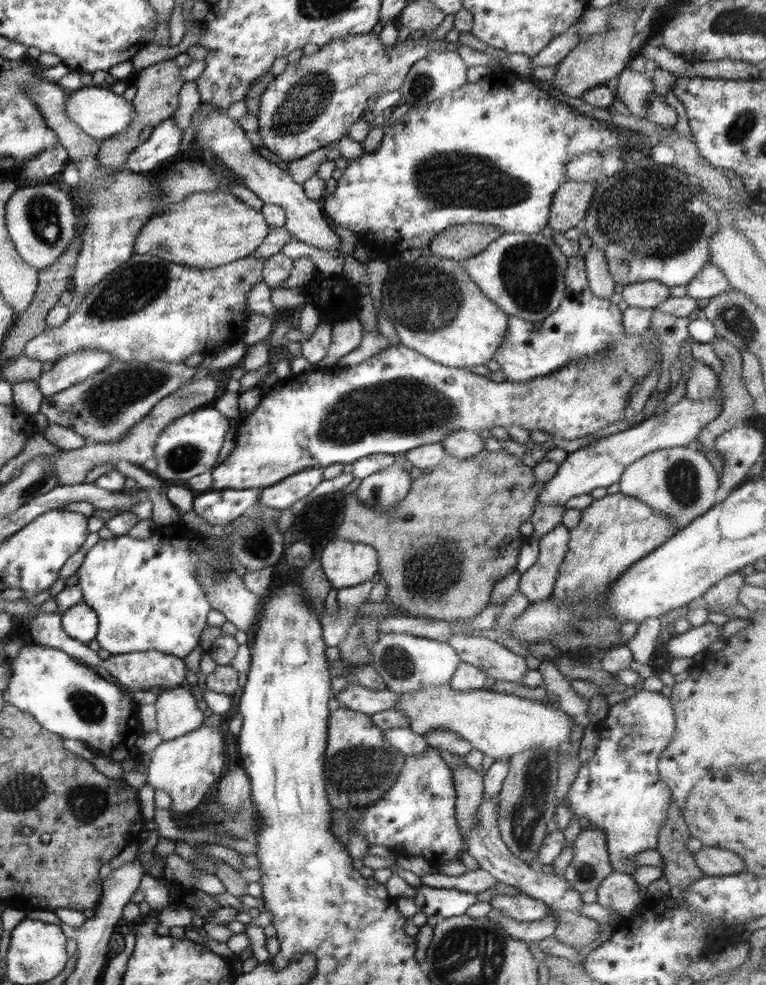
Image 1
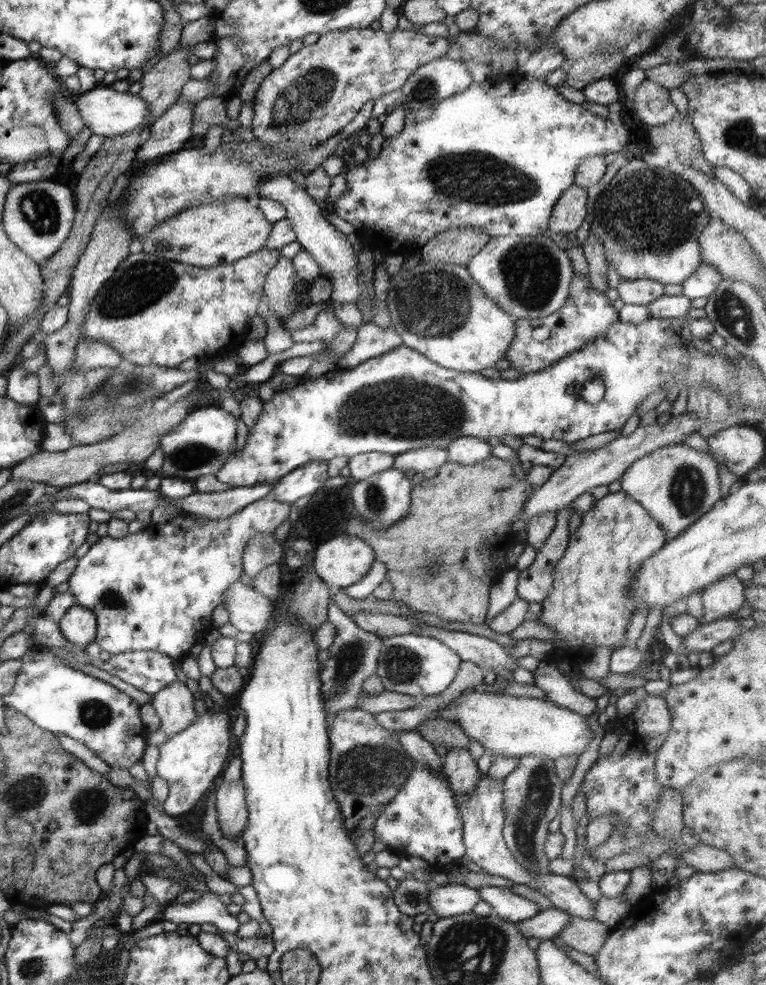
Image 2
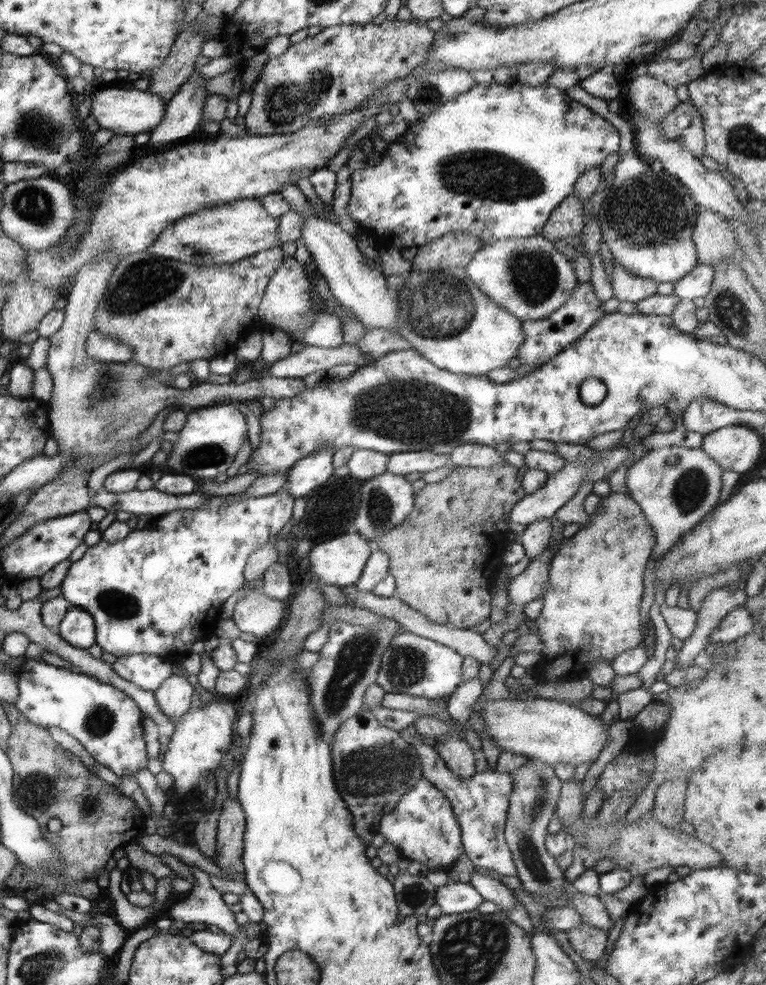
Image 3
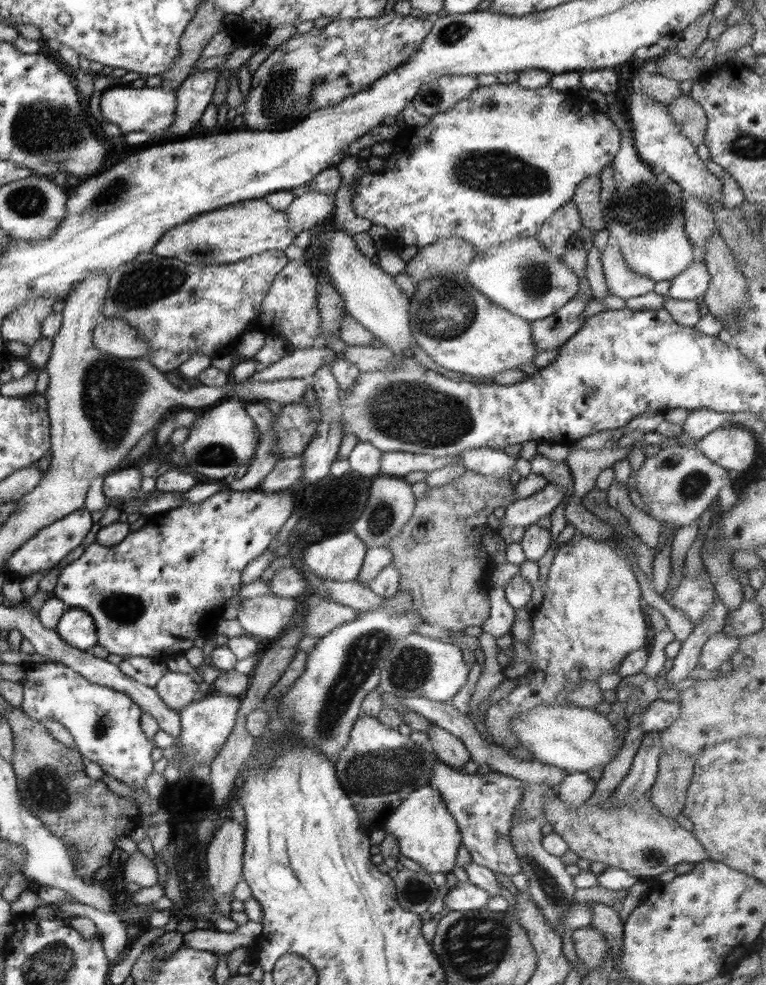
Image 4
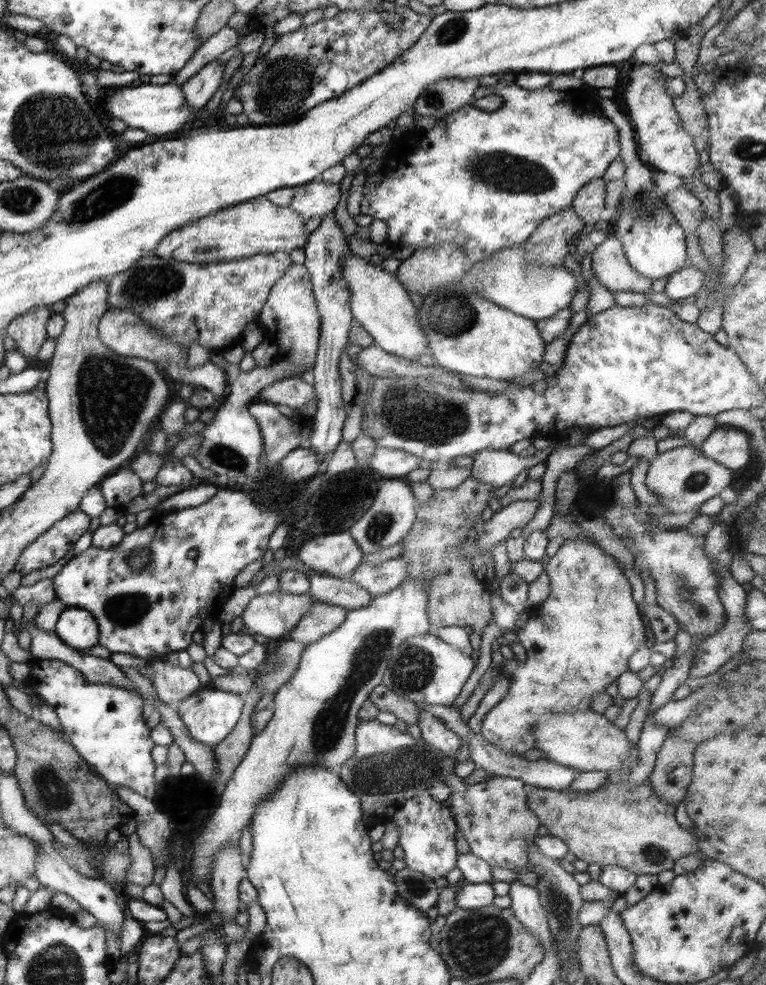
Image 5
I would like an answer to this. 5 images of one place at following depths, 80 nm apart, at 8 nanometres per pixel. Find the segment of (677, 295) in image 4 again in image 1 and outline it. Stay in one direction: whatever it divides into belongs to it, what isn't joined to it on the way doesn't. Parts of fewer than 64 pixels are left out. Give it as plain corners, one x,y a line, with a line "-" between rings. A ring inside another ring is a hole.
707,262
702,270
686,285
687,296
704,303
718,293
730,288
729,280
721,272
721,268

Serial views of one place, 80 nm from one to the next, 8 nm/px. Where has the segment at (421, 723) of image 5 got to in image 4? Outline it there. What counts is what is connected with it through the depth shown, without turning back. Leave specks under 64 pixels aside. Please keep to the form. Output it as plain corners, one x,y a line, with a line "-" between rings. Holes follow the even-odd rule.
432,723
427,735
437,758
444,764
464,773
461,769
462,765
471,760
466,745
457,736
450,734
437,724

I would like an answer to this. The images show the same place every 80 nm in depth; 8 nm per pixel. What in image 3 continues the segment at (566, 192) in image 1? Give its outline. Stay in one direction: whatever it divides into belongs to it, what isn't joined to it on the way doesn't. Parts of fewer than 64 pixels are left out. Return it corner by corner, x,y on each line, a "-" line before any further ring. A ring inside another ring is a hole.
575,190
562,201
543,226
542,236
554,244
557,240
575,240
585,227
584,204
575,195

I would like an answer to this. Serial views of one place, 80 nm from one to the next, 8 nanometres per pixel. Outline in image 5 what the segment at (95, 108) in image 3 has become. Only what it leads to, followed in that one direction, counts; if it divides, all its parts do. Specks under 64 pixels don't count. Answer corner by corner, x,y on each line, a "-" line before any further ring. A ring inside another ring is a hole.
151,83
133,87
121,87
110,90
104,94
106,98
106,110
112,118
123,120
127,126
141,128
147,132
150,140
158,140
156,136
178,136
182,126
190,124
194,120
193,110
184,99
180,86
168,83
162,86

